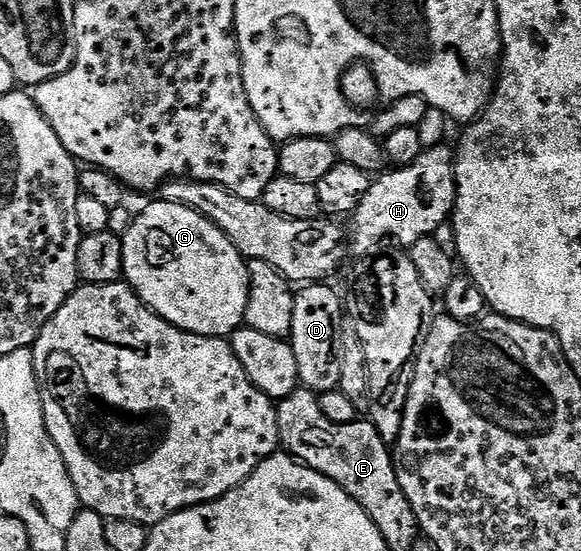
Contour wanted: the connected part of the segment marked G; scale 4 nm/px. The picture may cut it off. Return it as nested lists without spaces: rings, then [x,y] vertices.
[[[155,199],[141,214],[135,216],[128,231],[121,237],[124,263],[122,271],[125,284],[133,289],[151,311],[172,323],[185,333],[205,337],[229,338],[231,333],[243,328],[250,294],[250,271],[247,258],[231,243],[228,235],[220,231],[204,215],[180,203]]]

